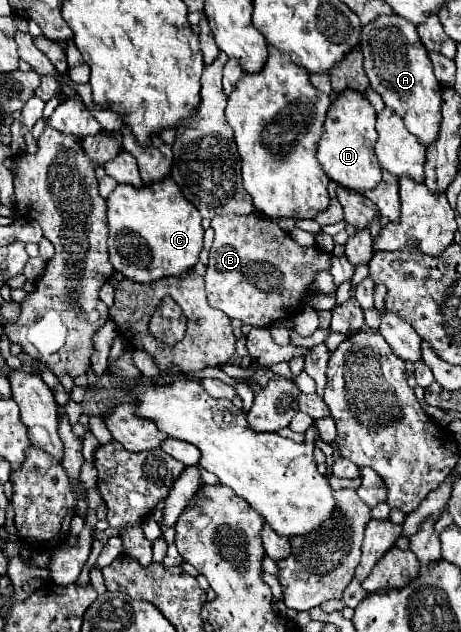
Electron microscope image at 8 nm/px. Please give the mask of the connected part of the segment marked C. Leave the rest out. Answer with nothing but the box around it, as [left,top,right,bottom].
[106,176,202,282]

